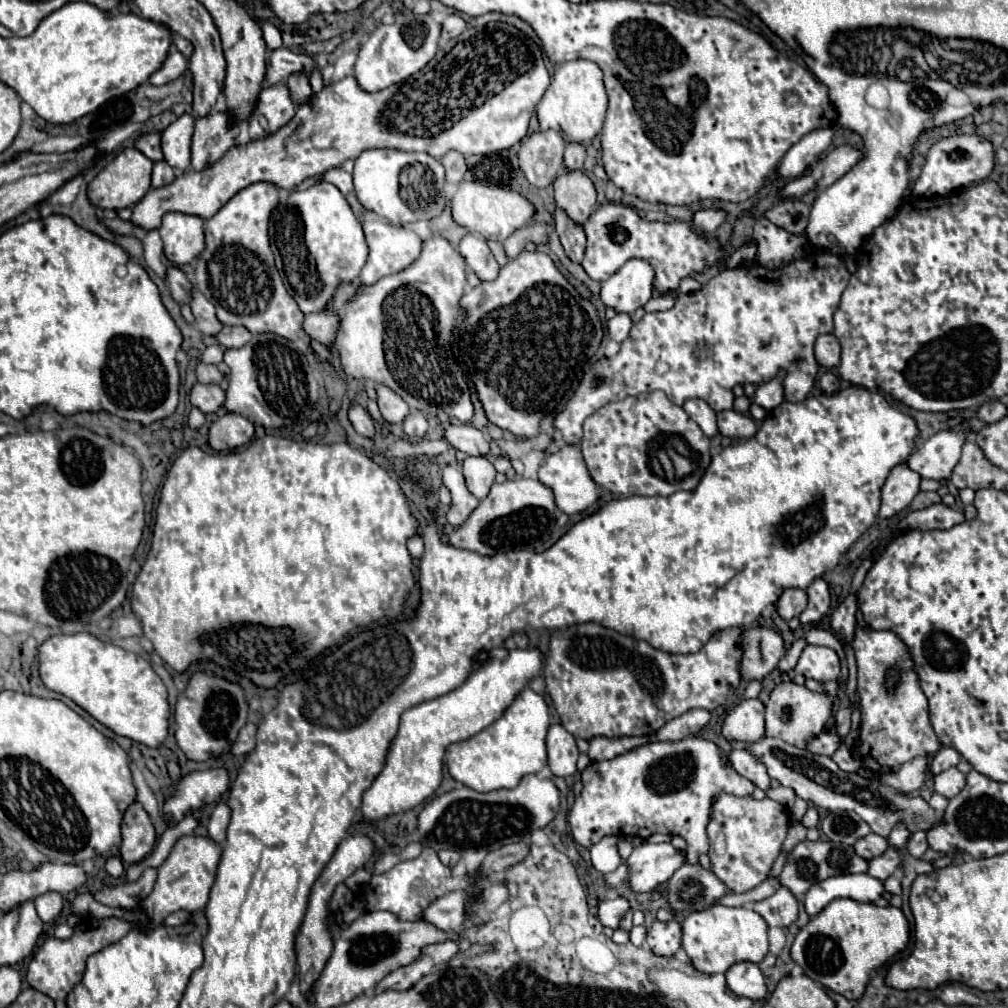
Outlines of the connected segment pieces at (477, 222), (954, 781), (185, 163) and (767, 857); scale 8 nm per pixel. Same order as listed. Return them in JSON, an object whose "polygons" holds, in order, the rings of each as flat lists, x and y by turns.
{"polygons":[[[461,181,457,193,451,199,453,221,465,227,469,233,483,235,489,241,505,241,515,229,531,223,533,213,533,205,517,191,503,187,487,187,475,181]],[[951,767,935,777,935,791,947,799,959,795,963,787,965,787,965,775,957,767]],[[185,113,163,131,165,161,179,171,185,171,191,165,193,125,195,125,195,119,189,113]],[[717,793,711,807,711,819,707,823,709,835,709,859,711,871,733,891,747,893,769,877,769,871,783,849,783,841,789,829,789,811,785,805,773,799,735,797]]]}

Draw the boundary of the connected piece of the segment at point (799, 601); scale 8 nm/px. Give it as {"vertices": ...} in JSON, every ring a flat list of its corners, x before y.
{"vertices":[[785,589,777,601,777,611,785,621,799,617,805,607,807,607,807,593,803,589]]}

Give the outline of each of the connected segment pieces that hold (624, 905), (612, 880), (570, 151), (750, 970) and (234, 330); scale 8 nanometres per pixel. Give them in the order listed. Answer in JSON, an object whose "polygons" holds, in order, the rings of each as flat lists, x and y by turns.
{"polygons":[[[617,897,617,899,607,899,599,905,599,921,601,925,605,927,611,927,611,929,617,929,619,927,619,921,623,919,623,915,629,911,629,901,623,899,623,897]],[[619,865,613,873,607,873,607,875,605,875,605,885,615,889,615,887,619,887,625,879,627,879,627,865]],[[569,143,565,147,565,167,567,169,583,169,583,161,585,161,585,145]],[[735,963,727,973,727,987,741,997,749,997,753,1001,763,999,767,995,767,985,765,985,765,977,759,969,757,963]],[[223,325,223,329,215,335,215,339,219,345,223,345,227,349,229,347,243,347,251,339,251,333,241,325,235,325,235,327]]]}

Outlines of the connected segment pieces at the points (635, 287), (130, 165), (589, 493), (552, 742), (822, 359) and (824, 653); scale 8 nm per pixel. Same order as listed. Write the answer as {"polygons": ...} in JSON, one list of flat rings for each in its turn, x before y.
{"polygons":[[[629,259,601,287,601,299,617,313,633,313,653,295,655,271,645,259]],[[125,147,123,151,119,151,89,183,89,201,95,207,103,207,103,209,123,209,123,207,133,207,135,203,139,203,145,193,151,189,151,169,153,169,153,161,147,159,139,149,135,147]],[[565,445,561,447,557,453,549,455,547,463,539,469,539,481,549,485,555,493,555,503,561,511,565,511,567,515,575,515,575,513,583,513,585,509,593,507,601,495,603,489,591,479,591,473,583,461,581,449,577,445]],[[551,725,547,733,547,753,555,777,569,777,577,771,579,749,575,737,563,725]],[[819,335,815,341,815,359,819,365,831,369,841,361,841,345,835,335]],[[807,645,799,657,795,671,805,675,807,679,815,679,823,683,835,681,841,675,841,661,839,655,829,647]]]}

